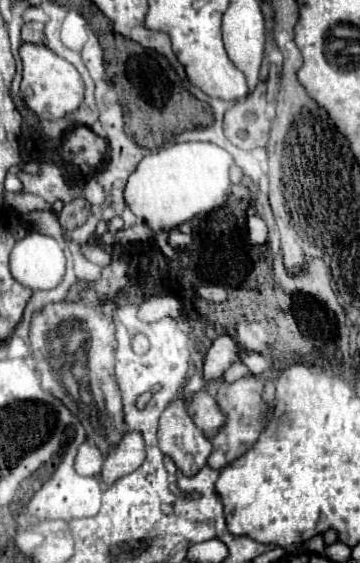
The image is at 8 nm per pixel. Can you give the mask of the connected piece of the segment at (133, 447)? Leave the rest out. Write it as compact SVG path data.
M124 435L122 441L110 451L110 455L104 461L102 467L102 481L106 485L112 485L116 479L132 473L138 469L138 465L144 461L144 439L142 435Z

